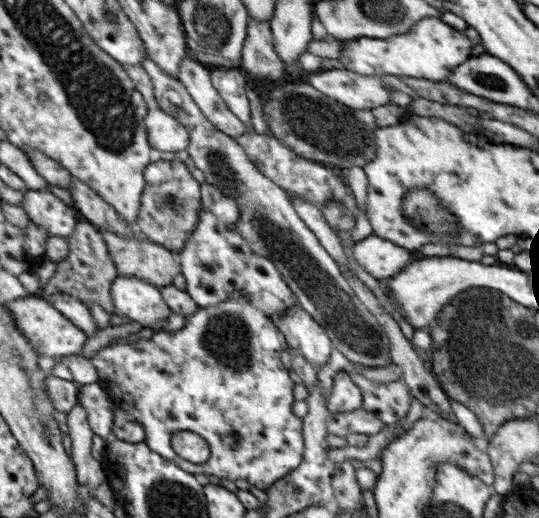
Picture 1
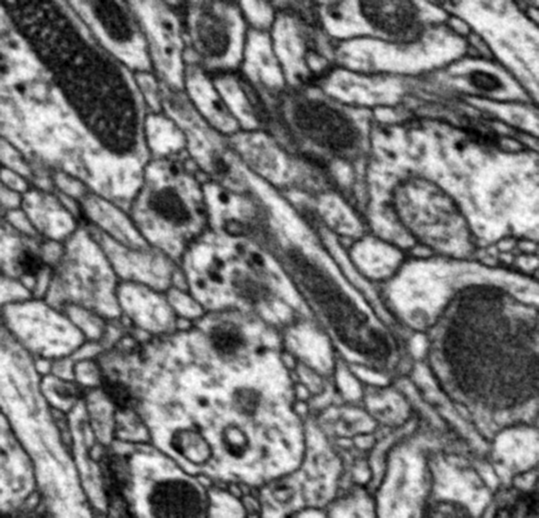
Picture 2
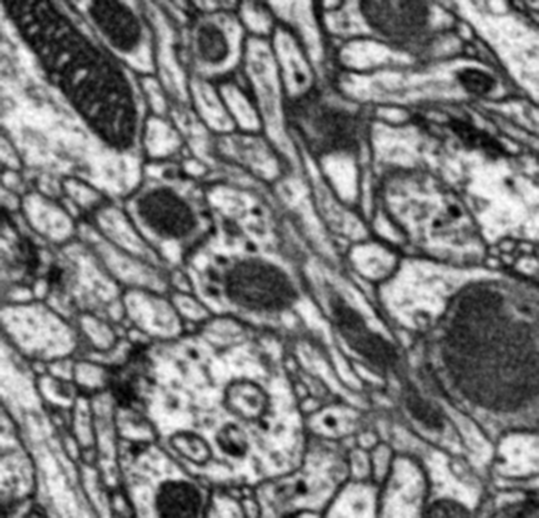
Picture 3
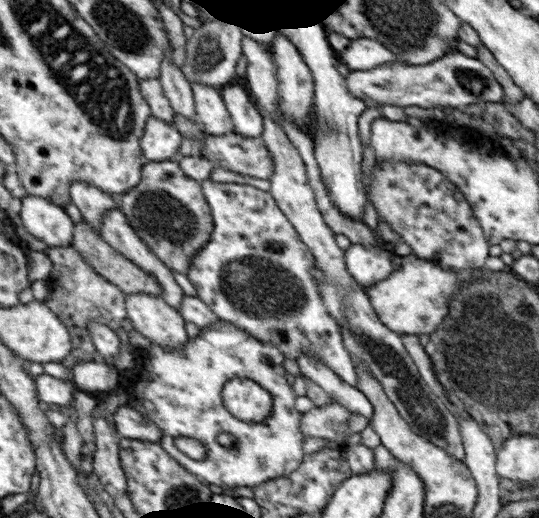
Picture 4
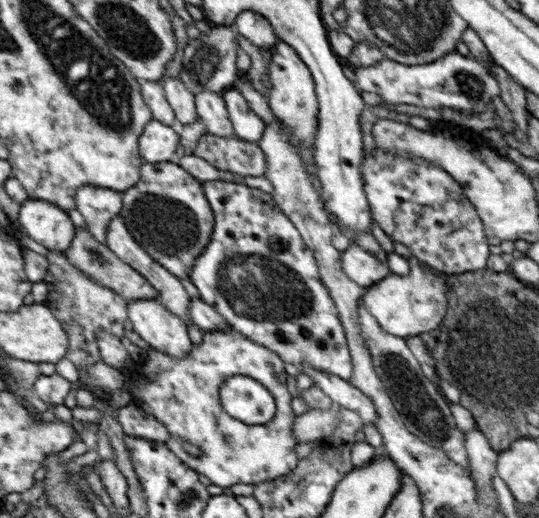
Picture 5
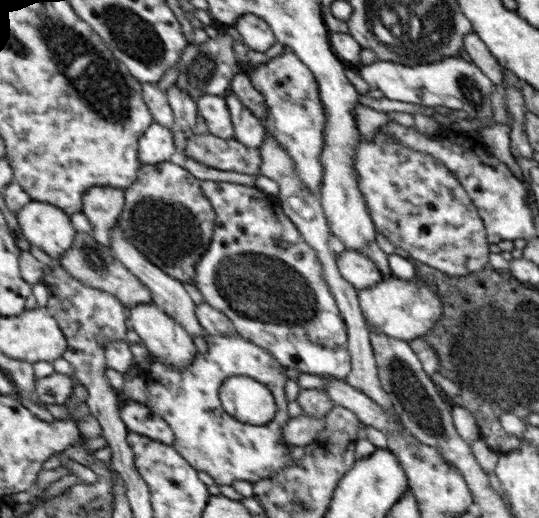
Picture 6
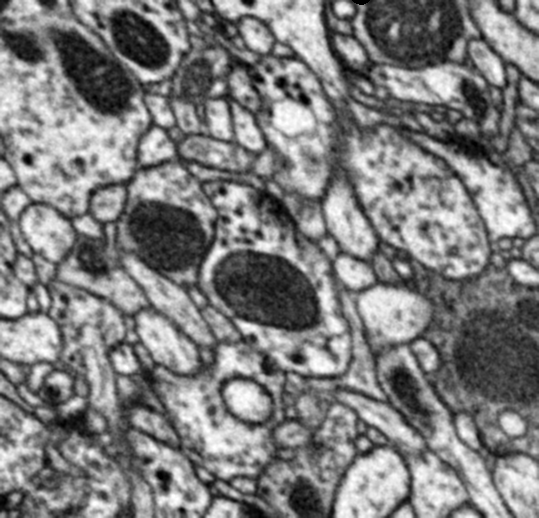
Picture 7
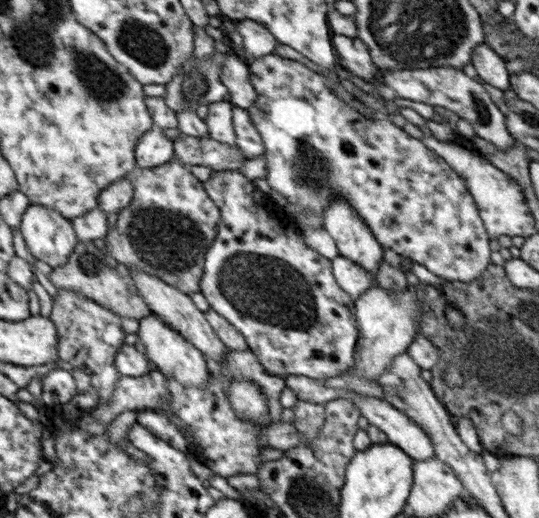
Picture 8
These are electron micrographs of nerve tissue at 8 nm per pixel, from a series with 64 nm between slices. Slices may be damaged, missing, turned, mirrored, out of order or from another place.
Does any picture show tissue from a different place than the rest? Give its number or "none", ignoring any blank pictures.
none

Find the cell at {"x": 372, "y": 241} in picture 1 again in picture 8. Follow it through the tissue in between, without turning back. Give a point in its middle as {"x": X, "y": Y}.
{"x": 354, "y": 279}

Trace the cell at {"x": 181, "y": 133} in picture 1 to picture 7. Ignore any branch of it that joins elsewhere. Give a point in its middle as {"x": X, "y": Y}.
{"x": 155, "y": 148}

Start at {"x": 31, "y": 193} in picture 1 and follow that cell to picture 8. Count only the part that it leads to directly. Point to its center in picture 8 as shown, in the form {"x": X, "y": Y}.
{"x": 50, "y": 235}

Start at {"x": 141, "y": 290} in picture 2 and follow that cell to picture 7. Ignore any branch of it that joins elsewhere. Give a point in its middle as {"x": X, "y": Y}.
{"x": 169, "y": 349}

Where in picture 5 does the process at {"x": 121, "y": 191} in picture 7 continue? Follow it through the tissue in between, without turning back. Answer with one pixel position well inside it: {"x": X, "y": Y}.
{"x": 100, "y": 206}

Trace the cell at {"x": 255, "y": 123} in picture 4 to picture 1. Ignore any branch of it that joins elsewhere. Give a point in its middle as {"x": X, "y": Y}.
{"x": 229, "y": 84}

